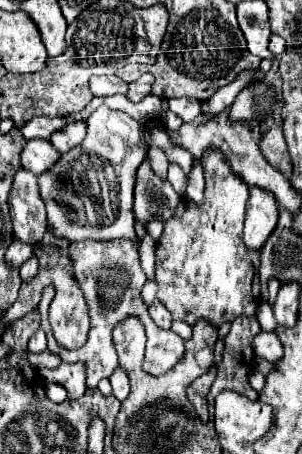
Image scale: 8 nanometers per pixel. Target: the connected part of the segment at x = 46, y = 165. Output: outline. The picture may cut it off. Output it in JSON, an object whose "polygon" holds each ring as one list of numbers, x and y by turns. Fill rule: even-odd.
{"polygon":[[29,140,21,152,21,166,33,174,43,174,51,170,61,154,49,146,49,140]]}

